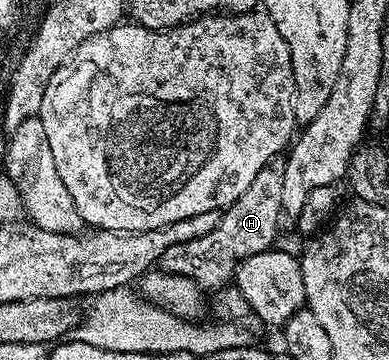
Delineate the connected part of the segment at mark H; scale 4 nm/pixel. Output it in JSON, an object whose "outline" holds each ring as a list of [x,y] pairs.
{"outline":[[[266,166],[261,170],[258,178],[250,182],[250,190],[223,209],[220,224],[214,230],[202,234],[202,238],[190,238],[190,242],[178,242],[170,246],[170,250],[162,254],[159,271],[190,278],[202,290],[223,289],[233,279],[234,269],[240,261],[269,251],[276,244],[276,222],[282,216],[282,178],[280,172],[274,169]]]}

